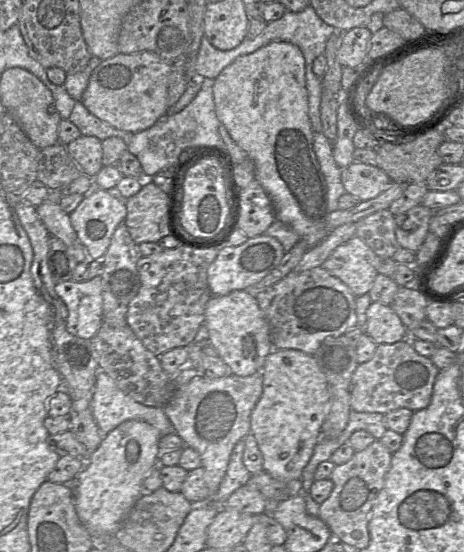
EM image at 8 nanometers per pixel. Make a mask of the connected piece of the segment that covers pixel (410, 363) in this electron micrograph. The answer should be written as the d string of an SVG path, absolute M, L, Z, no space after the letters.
M409 338L393 344L379 344L372 359L359 364L353 373L350 385L351 410L383 415L400 408L413 412L422 410L430 403L439 371L430 358L415 351Z

